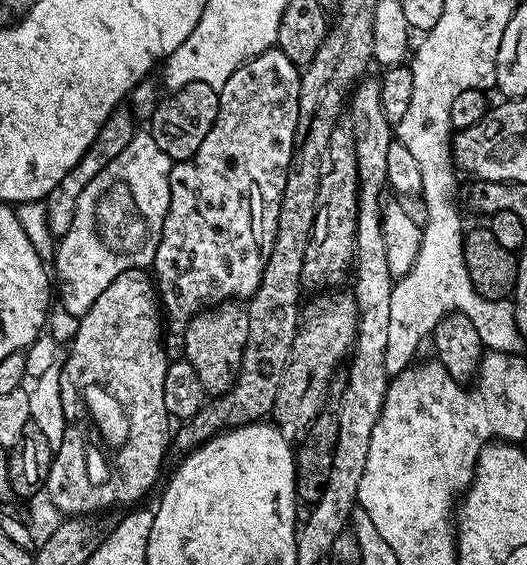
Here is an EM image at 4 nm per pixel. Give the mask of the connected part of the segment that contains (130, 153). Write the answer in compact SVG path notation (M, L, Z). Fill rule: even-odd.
M137 132L132 138L136 148L122 148L122 152L118 152L118 156L114 156L114 160L110 160L110 164L106 164L106 168L102 168L102 172L98 172L98 176L94 176L86 188L82 188L82 196L78 196L78 208L74 208L74 220L56 248L54 274L60 277L64 285L59 305L77 316L86 313L94 300L98 300L98 296L102 296L102 292L106 292L106 288L110 288L110 284L122 276L122 272L143 270L151 267L156 260L166 212L170 208L170 172L174 163L166 156L166 152L158 154L158 148L146 140L146 132Z

